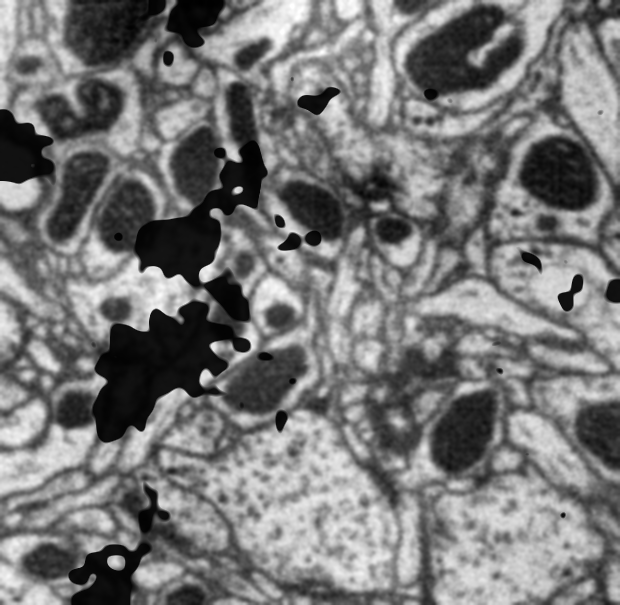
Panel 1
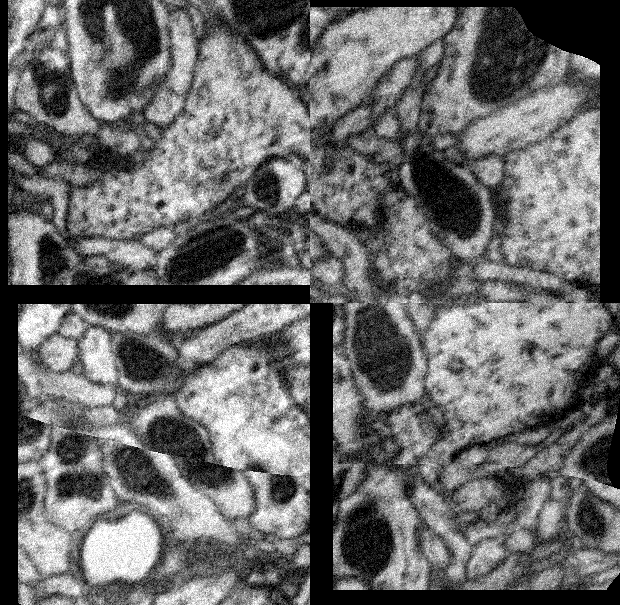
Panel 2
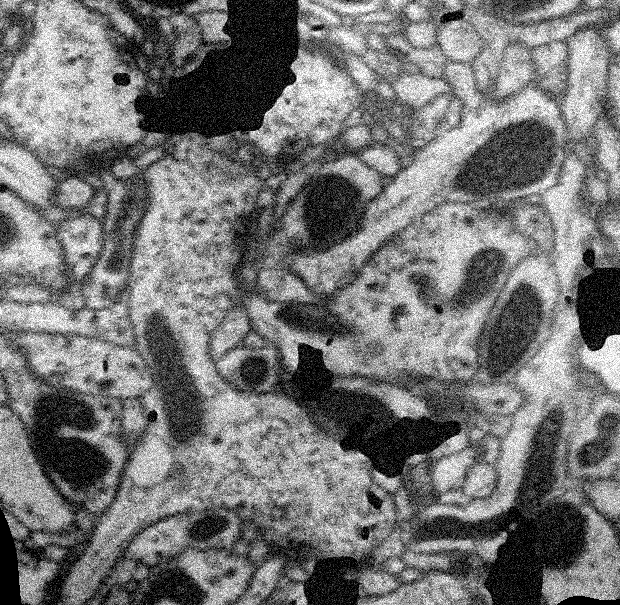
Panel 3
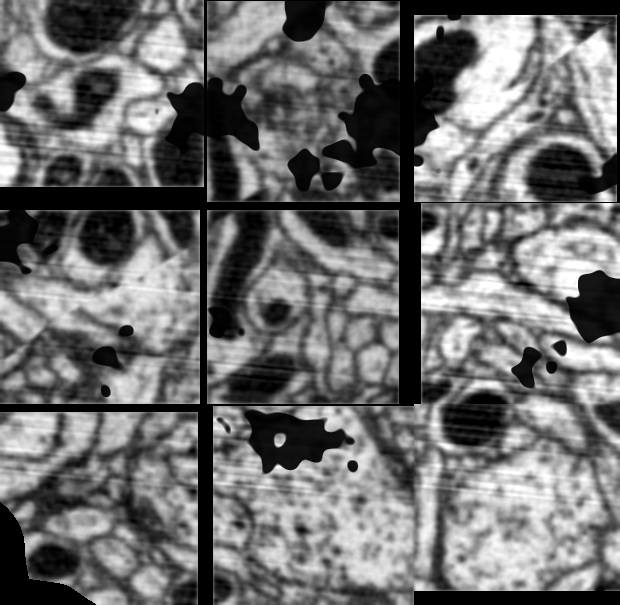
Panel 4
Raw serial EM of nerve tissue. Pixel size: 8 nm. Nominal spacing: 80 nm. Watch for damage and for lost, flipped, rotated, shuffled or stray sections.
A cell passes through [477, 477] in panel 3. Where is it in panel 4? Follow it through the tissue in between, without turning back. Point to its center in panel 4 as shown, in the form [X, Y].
[164, 49]

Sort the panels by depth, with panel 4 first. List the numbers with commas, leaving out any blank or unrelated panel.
4, 1, 2, 3

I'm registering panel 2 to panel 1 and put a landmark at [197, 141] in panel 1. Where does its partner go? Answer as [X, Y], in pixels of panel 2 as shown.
[125, 354]

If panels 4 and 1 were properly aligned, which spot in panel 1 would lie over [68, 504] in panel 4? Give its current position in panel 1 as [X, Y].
[64, 503]

